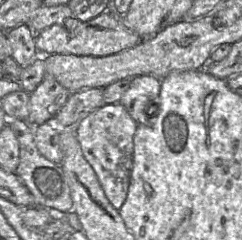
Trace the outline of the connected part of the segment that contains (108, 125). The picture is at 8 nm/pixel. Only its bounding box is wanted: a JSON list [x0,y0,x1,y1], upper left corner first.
[76,103,137,210]

